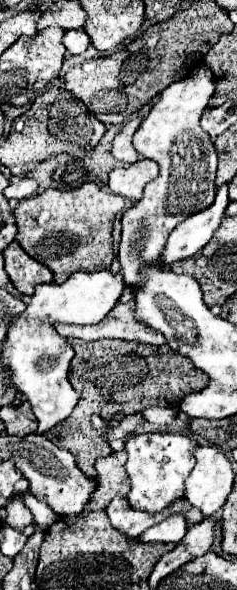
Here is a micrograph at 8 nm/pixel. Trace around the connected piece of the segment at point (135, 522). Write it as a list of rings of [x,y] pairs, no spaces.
[[[113,497],[111,503],[105,507],[111,525],[115,529],[119,529],[125,535],[137,537],[141,535],[145,529],[159,525],[159,521],[165,521],[171,515],[185,515],[189,509],[185,509],[185,499],[179,499],[177,503],[165,507],[161,513],[145,513],[145,511],[137,511],[129,505],[127,499],[123,497]]]

